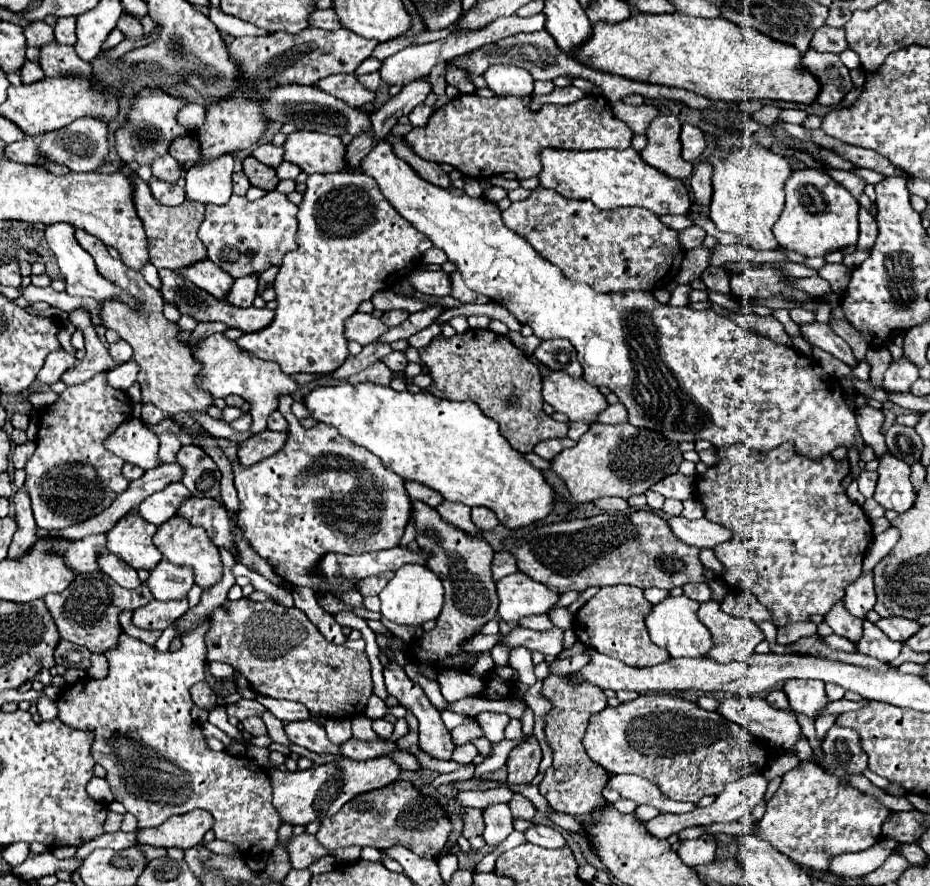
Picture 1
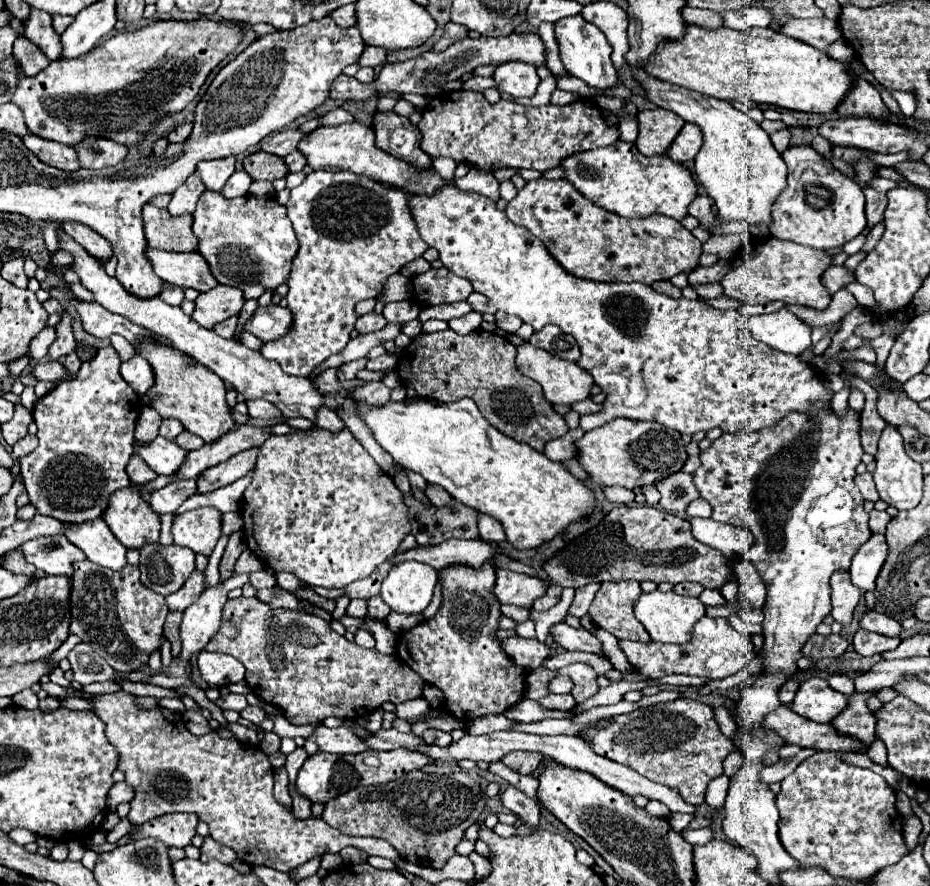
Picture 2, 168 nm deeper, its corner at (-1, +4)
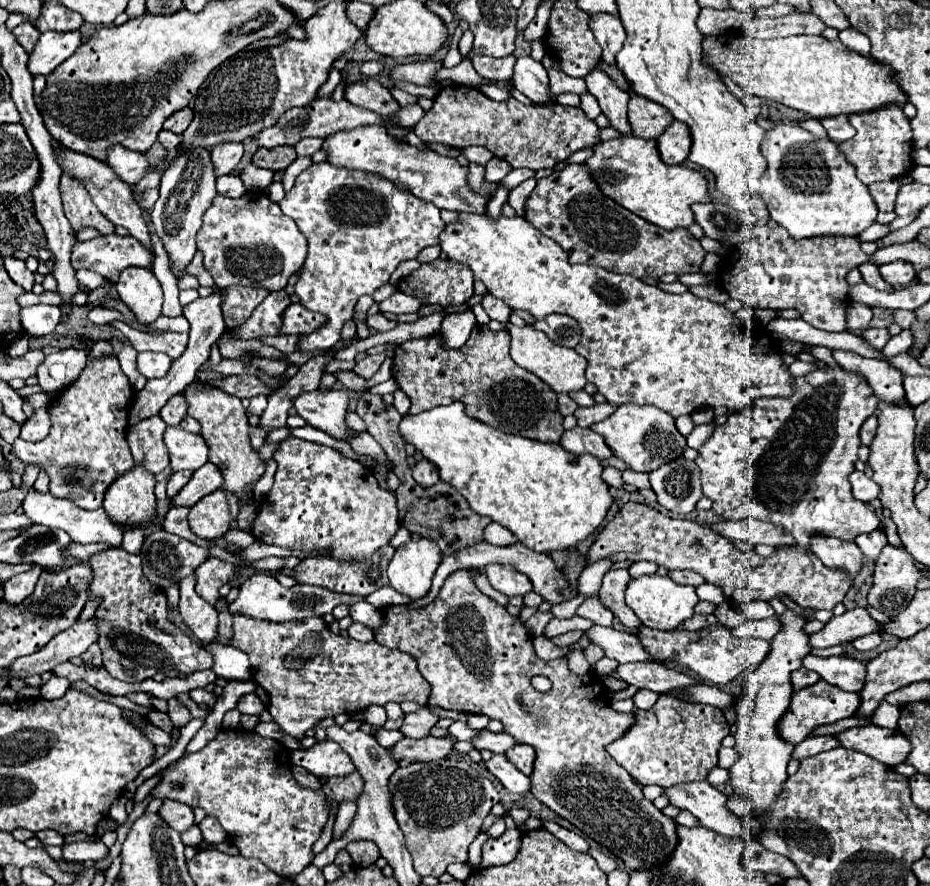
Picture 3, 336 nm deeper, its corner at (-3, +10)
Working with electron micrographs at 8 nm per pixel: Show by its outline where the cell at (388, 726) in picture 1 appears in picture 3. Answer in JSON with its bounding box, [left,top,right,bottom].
[401,708,439,738]

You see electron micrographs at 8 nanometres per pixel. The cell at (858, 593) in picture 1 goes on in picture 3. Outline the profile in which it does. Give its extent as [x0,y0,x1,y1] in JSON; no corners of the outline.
[855,528,887,562]

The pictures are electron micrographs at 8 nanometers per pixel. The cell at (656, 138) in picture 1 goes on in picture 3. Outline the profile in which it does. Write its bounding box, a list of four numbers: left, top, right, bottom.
[629,96,675,140]

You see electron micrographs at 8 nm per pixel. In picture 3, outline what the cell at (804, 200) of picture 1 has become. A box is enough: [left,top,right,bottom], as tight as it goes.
[761,124,877,238]

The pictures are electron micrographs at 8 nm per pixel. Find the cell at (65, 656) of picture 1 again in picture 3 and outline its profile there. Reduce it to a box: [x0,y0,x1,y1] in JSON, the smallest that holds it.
[81,644,103,668]

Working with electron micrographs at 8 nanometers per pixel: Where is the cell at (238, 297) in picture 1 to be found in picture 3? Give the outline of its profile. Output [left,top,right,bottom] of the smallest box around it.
[129,288,227,426]

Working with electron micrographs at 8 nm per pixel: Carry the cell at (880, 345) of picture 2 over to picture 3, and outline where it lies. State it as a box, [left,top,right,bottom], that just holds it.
[833,350,907,404]

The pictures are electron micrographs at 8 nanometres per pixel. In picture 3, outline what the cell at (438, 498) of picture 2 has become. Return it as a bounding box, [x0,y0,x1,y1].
[413,462,439,488]

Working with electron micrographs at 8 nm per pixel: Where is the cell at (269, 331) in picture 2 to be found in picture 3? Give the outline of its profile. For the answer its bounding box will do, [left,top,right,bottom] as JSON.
[279,304,321,334]

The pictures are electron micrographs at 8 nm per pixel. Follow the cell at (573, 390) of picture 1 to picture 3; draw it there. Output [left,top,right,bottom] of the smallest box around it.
[507,322,587,394]

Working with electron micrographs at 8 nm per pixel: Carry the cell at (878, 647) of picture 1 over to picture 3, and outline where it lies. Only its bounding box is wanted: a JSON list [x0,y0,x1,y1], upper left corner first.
[853,634,881,652]

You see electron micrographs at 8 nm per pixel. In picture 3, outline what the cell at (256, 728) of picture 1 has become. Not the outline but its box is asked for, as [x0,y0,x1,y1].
[237,694,265,714]

